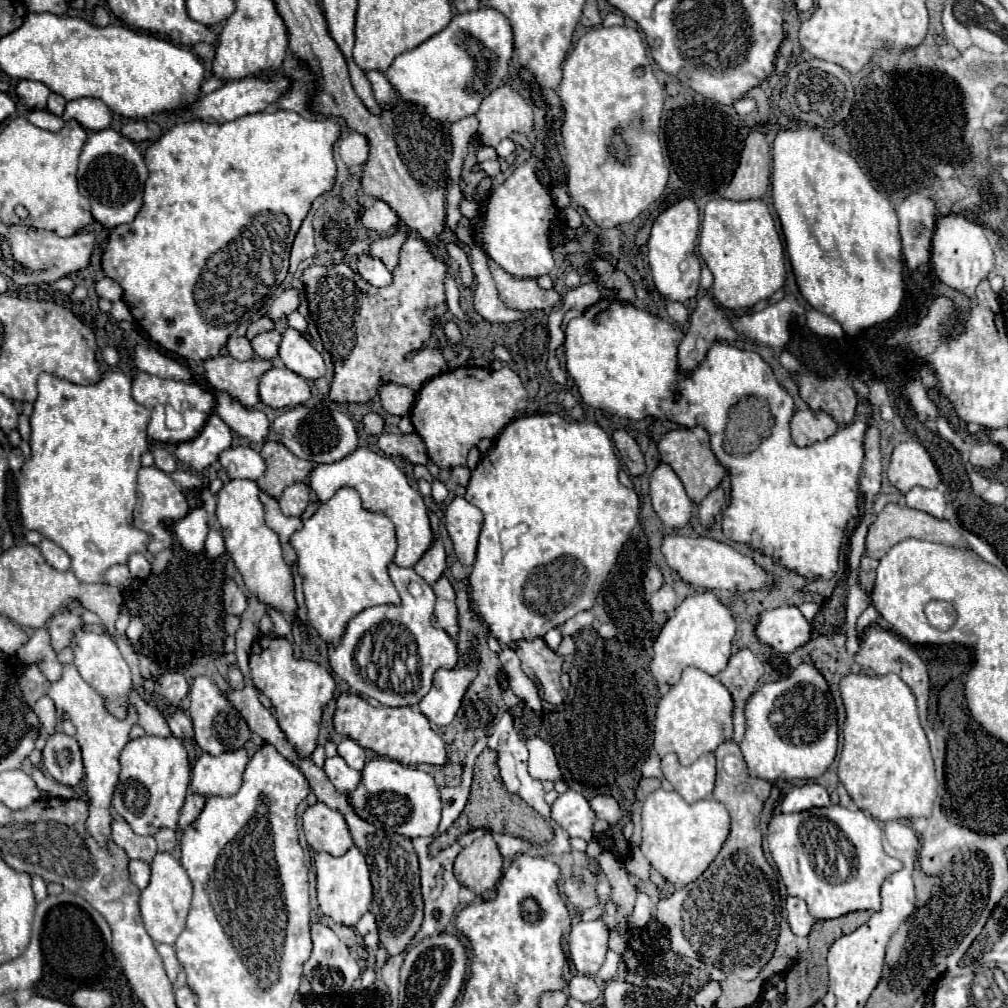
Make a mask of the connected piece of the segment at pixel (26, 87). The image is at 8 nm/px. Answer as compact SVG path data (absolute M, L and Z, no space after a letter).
M20 80L20 84L16 86L16 94L20 104L28 110L44 110L50 98L50 90L42 82L32 80Z

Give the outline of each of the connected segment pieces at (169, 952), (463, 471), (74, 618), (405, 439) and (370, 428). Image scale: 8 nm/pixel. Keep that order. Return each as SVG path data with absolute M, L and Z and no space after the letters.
M156 944L156 950L158 950L158 954L162 956L162 960L164 960L164 968L166 968L166 974L168 974L168 978L170 978L170 982L174 984L176 982L176 974L180 972L180 964L178 964L178 958L176 958L176 952L174 952L174 948L172 946L168 946L168 944Z
M458 466L451 469L451 476L452 479L456 482L456 484L467 486L470 480L471 471L465 466Z
M58 612L52 620L50 620L50 642L54 652L64 650L66 646L70 646L70 640L74 636L74 630L82 626L82 620L78 614L70 614L70 612Z
M382 434L378 438L378 446L384 454L388 456L402 456L406 460L410 460L412 464L426 464L428 456L426 456L426 446L420 440L418 434Z
M368 412L368 414L366 414L364 424L366 424L366 432L370 432L370 434L374 434L374 436L380 436L382 430L384 430L384 426L386 426L384 418L374 418L374 412Z

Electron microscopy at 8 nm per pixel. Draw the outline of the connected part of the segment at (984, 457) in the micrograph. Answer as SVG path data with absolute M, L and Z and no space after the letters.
M986 442L986 444L976 444L970 450L970 464L974 466L982 466L982 468L990 468L994 464L998 464L1002 460L1002 450L996 448L994 444Z

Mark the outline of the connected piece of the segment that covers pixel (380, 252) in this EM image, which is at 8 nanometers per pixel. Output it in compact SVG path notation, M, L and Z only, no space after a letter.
M398 232L398 234L392 234L392 236L388 236L388 238L380 238L380 240L376 240L372 246L370 246L370 254L374 256L374 258L380 258L384 264L386 264L386 268L394 268L394 256L398 256L398 252L400 252L400 248L402 248L402 244L406 242L406 232Z

